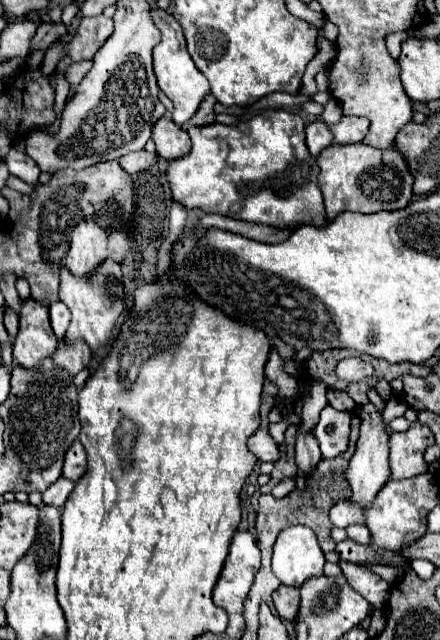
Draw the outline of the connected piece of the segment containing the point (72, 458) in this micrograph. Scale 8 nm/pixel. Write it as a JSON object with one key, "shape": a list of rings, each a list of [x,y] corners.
{"shape":[[[76,440],[66,456],[64,456],[64,466],[62,466],[62,476],[76,482],[82,478],[82,474],[86,472],[86,452],[84,452],[84,446]]]}

